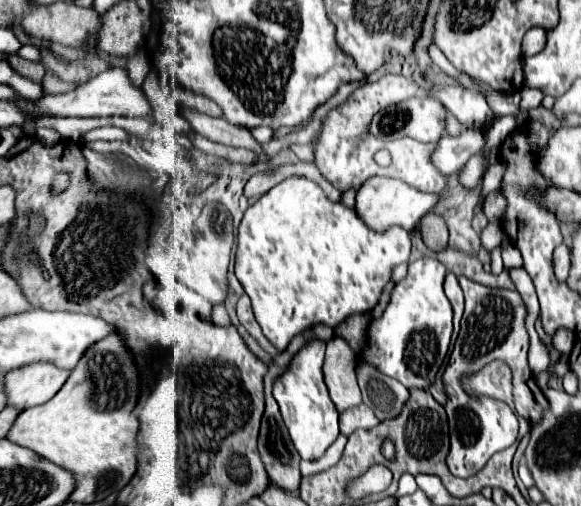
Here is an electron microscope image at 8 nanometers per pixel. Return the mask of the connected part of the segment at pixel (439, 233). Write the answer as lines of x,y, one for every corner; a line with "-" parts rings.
428,213
422,217
420,221
420,233
422,233
422,241
428,249
432,251
444,251
448,247
448,227
442,221
442,217

